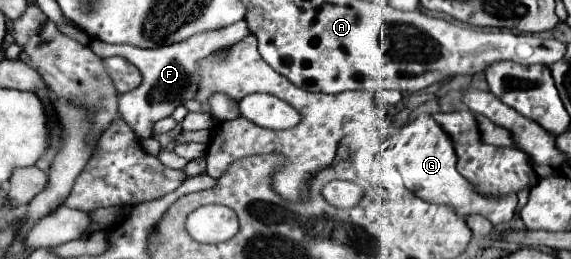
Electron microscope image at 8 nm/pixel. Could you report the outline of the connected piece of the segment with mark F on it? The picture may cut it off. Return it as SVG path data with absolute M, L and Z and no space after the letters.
M243 19L232 25L215 31L203 31L199 35L193 35L191 39L165 45L165 47L155 47L155 49L141 49L141 47L131 47L131 45L107 45L103 41L93 39L89 47L101 57L107 59L111 55L121 55L127 61L131 61L141 73L143 73L143 83L125 95L119 97L119 113L123 121L135 131L139 139L151 137L151 127L163 117L169 117L175 107L179 107L183 101L193 99L197 91L197 63L207 57L215 49L228 47L241 41L250 31L247 22Z

